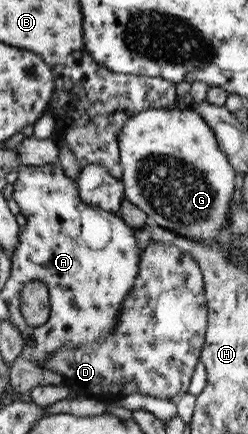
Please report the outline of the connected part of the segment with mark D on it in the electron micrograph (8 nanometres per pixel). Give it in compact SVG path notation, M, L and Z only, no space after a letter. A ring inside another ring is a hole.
M152 240L141 251L138 275L132 287L120 306L116 325L112 329L114 333L110 331L110 335L102 343L84 343L76 349L60 347L46 361L40 363L40 367L60 374L64 385L82 399L99 398L107 402L139 393L172 401L172 397L182 396L189 386L192 372L199 362L207 326L202 274L196 260L172 244Z

